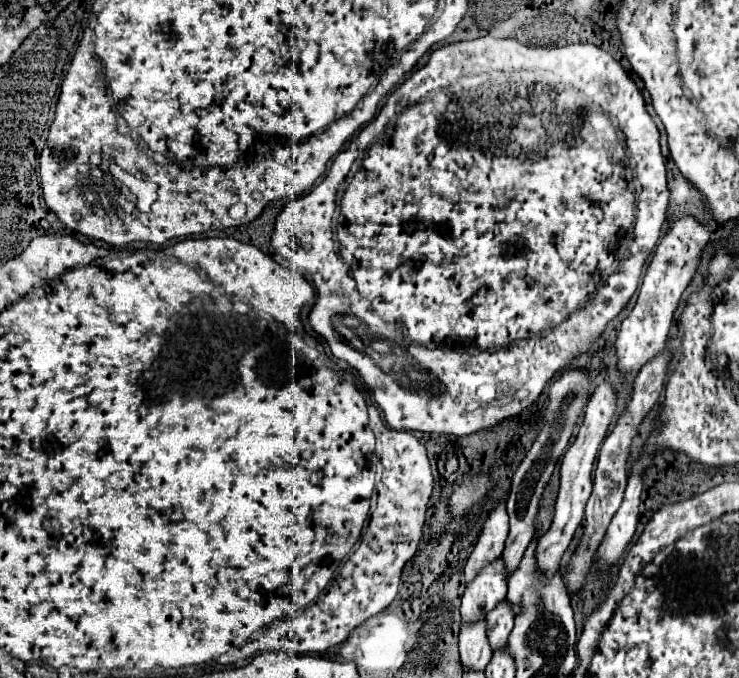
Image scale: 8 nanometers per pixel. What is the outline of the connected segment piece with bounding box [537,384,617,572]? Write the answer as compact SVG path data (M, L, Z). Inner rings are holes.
M601 384L595 388L593 396L587 402L585 408L585 420L579 428L579 434L575 438L575 442L569 446L569 450L563 456L561 462L561 488L559 488L559 496L557 496L557 506L555 506L555 518L551 528L547 530L547 534L541 536L539 544L537 544L537 552L541 552L541 564L545 564L545 568L549 568L549 572L553 572L553 568L559 568L559 560L563 556L563 552L567 550L577 526L583 520L583 512L585 512L585 504L591 496L591 468L597 456L597 450L605 438L607 428L611 426L611 422L615 420L615 392L613 386L609 384Z

